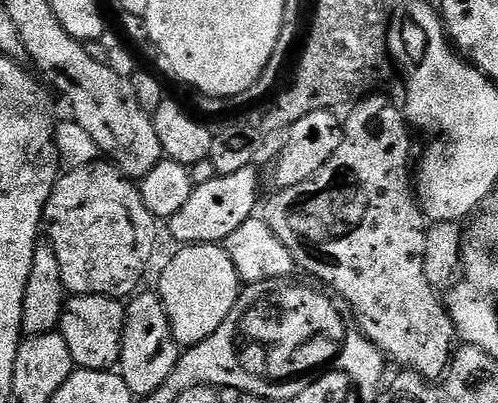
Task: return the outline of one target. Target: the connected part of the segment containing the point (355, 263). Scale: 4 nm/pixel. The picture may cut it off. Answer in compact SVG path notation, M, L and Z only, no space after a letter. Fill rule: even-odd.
M374 96L359 100L349 110L340 147L312 179L271 192L267 201L265 198L264 220L276 239L292 251L295 266L337 294L353 313L362 334L395 366L423 379L442 379L452 365L456 334L443 298L426 270L428 222L416 196L412 161L410 165L412 130L399 106L397 109L388 98Z

